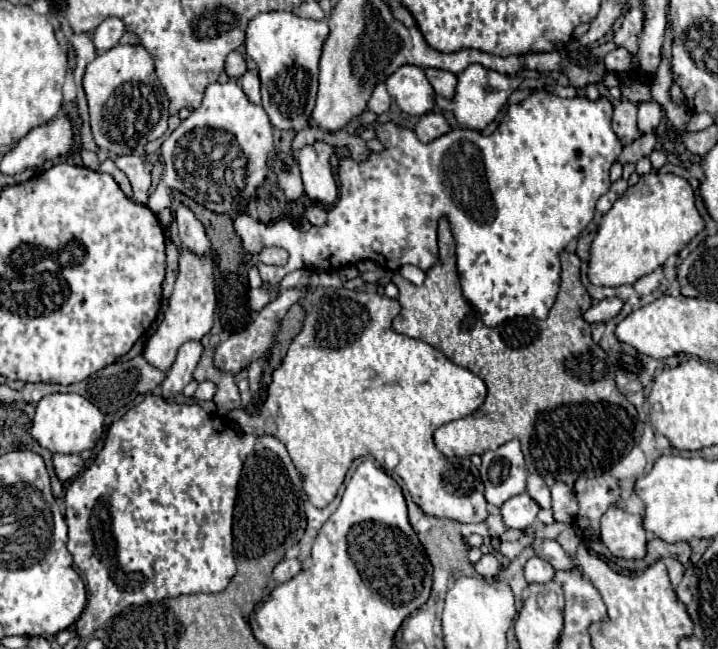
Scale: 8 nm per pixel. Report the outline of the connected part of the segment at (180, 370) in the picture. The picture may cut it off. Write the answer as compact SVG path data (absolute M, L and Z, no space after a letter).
M188 341L180 347L178 357L162 383L164 399L174 399L192 381L192 373L200 361L200 355L202 355L202 343L198 341Z

